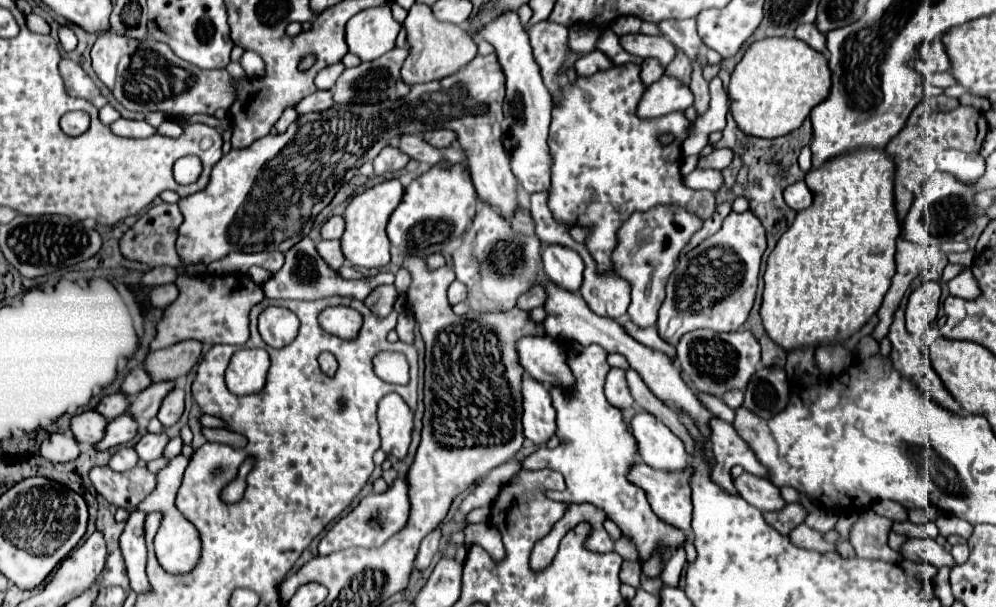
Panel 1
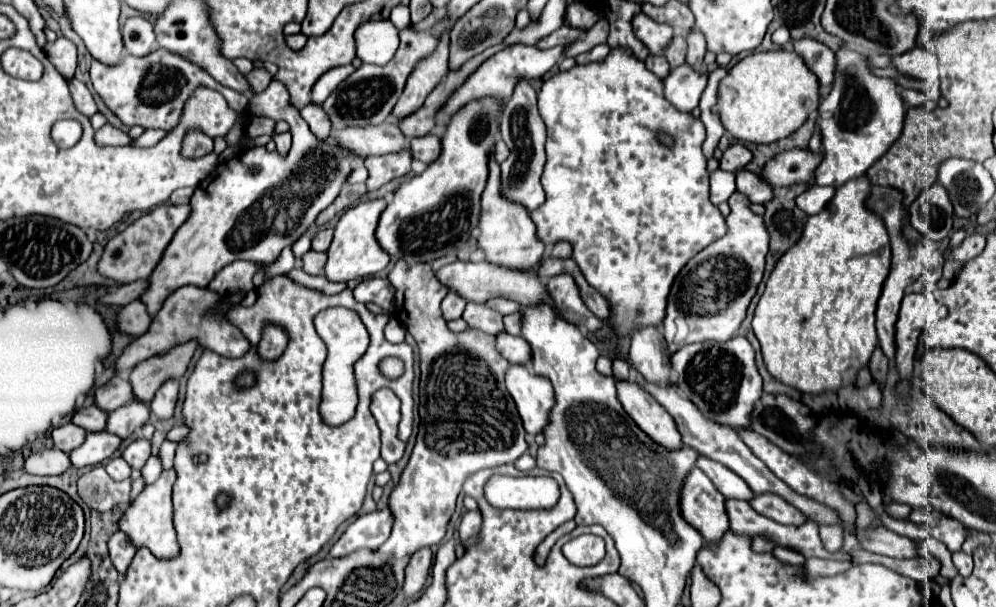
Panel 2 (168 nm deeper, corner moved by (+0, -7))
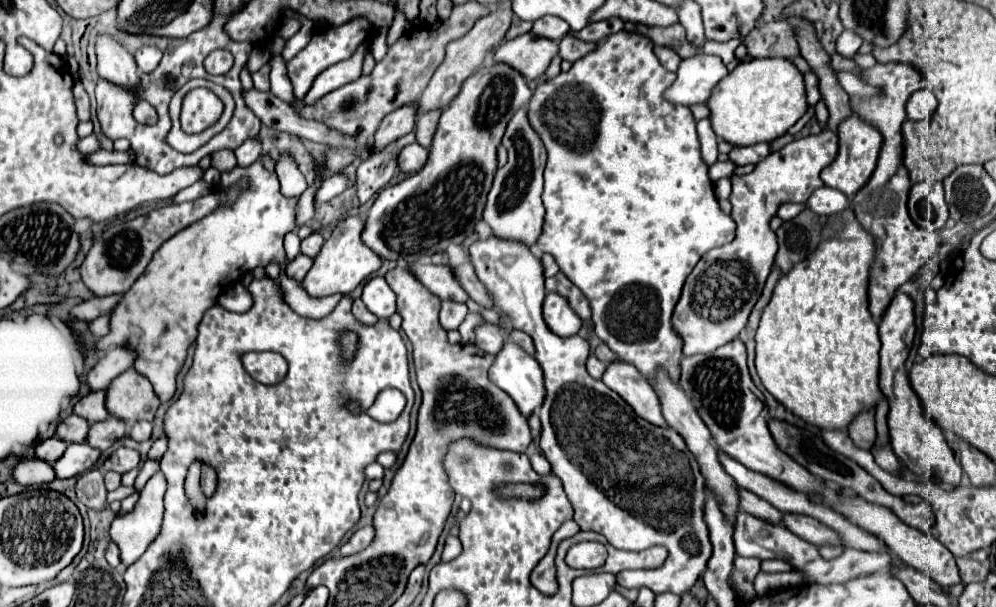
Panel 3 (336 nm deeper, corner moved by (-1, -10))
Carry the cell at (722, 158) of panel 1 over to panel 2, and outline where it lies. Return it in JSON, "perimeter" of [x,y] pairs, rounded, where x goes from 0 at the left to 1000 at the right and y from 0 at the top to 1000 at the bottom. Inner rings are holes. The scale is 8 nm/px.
{"perimeter":[[[734,239],[728,252],[726,252],[726,259],[724,259],[724,265],[722,265],[722,278],[726,278],[726,282],[742,282],[742,278],[746,278],[750,269],[754,265],[754,252],[746,242],[746,239]]]}

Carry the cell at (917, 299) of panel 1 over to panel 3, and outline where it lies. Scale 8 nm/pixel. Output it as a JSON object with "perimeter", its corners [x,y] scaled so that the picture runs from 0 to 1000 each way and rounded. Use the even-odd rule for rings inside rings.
{"perimeter":[[[900,481],[896,498],[886,517],[884,527],[884,643],[892,656],[894,679],[892,679],[892,708],[894,708],[894,731],[902,758],[916,778],[928,787],[936,787],[946,781],[946,797],[960,804],[966,791],[966,768],[960,758],[956,738],[952,735],[944,702],[934,695],[930,689],[930,679],[920,652],[920,646],[914,639],[912,619],[908,613],[908,596],[912,590],[912,580],[916,573],[920,550],[918,534],[918,498],[914,488]]]}

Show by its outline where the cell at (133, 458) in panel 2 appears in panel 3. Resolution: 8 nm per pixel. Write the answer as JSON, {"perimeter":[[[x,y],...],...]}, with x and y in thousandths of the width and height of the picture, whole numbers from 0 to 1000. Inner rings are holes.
{"perimeter":[[[118,738],[112,751],[108,751],[108,755],[102,761],[100,774],[102,774],[102,778],[114,774],[114,778],[118,778],[118,781],[124,781],[124,778],[137,771],[137,768],[139,768],[139,758],[141,758],[141,748],[139,748],[137,741],[133,741],[133,738]]]}

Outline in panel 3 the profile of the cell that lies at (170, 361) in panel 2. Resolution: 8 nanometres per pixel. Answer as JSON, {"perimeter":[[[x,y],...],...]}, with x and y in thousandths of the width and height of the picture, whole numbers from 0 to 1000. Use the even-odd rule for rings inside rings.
{"perimeter":[[[137,610],[122,613],[112,626],[110,639],[106,639],[106,672],[110,685],[127,699],[153,692],[159,669],[161,659],[153,643],[151,626]]]}

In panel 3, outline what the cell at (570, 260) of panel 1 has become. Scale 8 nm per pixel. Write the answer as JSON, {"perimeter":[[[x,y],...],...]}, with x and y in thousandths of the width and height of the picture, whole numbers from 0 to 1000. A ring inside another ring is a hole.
{"perimeter":[[[550,484],[548,488],[546,504],[544,504],[544,517],[546,517],[546,527],[548,527],[550,540],[562,557],[576,554],[584,537],[582,521],[560,484]]]}

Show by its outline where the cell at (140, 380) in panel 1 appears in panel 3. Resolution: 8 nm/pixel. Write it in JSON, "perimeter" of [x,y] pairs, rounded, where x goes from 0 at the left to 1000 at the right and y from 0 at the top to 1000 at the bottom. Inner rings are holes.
{"perimeter":[[[104,643],[90,646],[88,652],[80,656],[80,659],[74,666],[72,679],[74,679],[76,685],[88,692],[90,699],[108,689],[108,675],[106,675],[106,666],[104,666]]]}

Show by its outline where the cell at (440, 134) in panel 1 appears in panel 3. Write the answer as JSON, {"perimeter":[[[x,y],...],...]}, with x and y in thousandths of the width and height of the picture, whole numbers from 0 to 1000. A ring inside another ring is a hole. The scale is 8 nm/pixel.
{"perimeter":[[[412,237],[400,254],[400,277],[402,277],[400,283],[416,287],[422,277],[426,277],[428,264],[430,264],[430,247],[422,244],[422,237]]]}

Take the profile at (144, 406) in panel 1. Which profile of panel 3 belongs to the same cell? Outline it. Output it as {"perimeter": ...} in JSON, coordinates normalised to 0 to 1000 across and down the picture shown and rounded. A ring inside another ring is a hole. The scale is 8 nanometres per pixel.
{"perimeter":[[[108,689],[108,692],[102,692],[100,699],[90,702],[86,731],[104,745],[114,731],[114,725],[122,722],[124,715],[127,715],[127,702],[116,689]]]}

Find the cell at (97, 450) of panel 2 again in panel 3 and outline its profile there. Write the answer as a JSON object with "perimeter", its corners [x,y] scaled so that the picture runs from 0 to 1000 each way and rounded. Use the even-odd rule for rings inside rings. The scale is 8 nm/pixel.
{"perimeter":[[[68,731],[66,745],[52,764],[56,787],[72,787],[80,784],[86,774],[90,774],[102,745],[96,745],[96,738],[88,738],[88,731]]]}

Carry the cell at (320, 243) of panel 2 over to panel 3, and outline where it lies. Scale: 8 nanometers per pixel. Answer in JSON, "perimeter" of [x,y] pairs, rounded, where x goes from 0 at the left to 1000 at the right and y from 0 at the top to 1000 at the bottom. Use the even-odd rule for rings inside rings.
{"perimeter":[[[313,382],[309,392],[303,395],[303,409],[301,409],[301,415],[307,418],[307,422],[311,422],[311,425],[317,425],[317,418],[319,418],[321,409],[323,409],[323,402],[325,402],[323,386]]]}

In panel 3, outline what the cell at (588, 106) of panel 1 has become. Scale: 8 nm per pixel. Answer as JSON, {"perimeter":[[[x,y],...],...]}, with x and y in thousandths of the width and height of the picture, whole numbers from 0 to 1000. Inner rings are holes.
{"perimeter":[[[624,49],[624,53],[612,56],[610,63],[602,66],[598,72],[598,79],[594,86],[590,86],[586,96],[578,99],[570,119],[562,119],[558,129],[548,132],[546,138],[542,138],[536,148],[536,155],[532,161],[532,171],[530,171],[532,208],[542,224],[542,231],[544,231],[548,250],[550,250],[548,280],[546,280],[546,316],[544,316],[544,329],[546,329],[546,339],[548,339],[548,369],[546,369],[546,382],[544,382],[542,395],[538,399],[538,412],[554,418],[558,435],[562,438],[562,448],[574,468],[578,468],[584,478],[584,484],[590,491],[592,507],[594,507],[594,530],[596,530],[598,554],[606,567],[610,567],[610,573],[622,593],[637,600],[641,606],[641,613],[653,633],[657,633],[659,610],[663,610],[663,606],[667,613],[671,613],[671,619],[673,619],[673,626],[677,633],[681,633],[681,626],[683,626],[683,593],[685,593],[685,557],[683,557],[683,550],[679,550],[675,544],[675,514],[677,514],[677,504],[679,504],[679,498],[683,491],[687,461],[691,458],[691,451],[695,448],[699,432],[711,412],[737,395],[737,362],[723,346],[721,329],[717,323],[717,310],[715,310],[717,303],[715,303],[715,297],[711,290],[711,273],[703,257],[699,198],[697,198],[691,175],[675,171],[675,168],[671,168],[667,161],[667,152],[677,138],[677,132],[679,132],[679,119],[671,119],[661,102],[659,89],[657,89],[657,72],[655,72],[655,66],[651,59],[641,56],[641,53]]]}

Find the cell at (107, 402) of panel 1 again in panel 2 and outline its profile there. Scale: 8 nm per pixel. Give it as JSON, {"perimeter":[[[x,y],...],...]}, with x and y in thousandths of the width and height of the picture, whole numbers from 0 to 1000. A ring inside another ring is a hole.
{"perimeter":[[[93,667],[93,671],[79,674],[73,684],[73,697],[79,700],[79,703],[83,703],[83,707],[87,707],[87,710],[105,710],[107,687],[109,687],[109,680],[105,680],[103,674],[97,674]]]}

